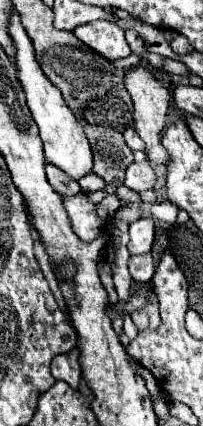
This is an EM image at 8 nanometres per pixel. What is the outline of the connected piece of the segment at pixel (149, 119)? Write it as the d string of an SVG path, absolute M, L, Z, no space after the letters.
M147 68L127 70L123 76L123 82L133 100L133 126L137 130L137 134L141 136L141 140L145 142L147 160L155 166L167 166L171 158L169 158L169 152L161 144L161 130L165 128L165 116L167 116L167 108L169 108L169 100L171 100L169 88L165 84L161 84Z

